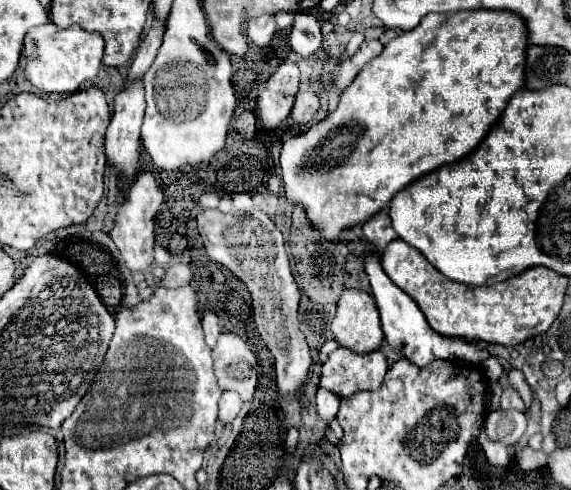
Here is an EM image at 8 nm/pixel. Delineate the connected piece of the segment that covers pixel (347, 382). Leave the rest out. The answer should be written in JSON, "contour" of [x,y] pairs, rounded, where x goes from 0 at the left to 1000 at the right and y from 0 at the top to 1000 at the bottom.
{"contour":[[[592,708],[564,745],[557,790],[588,802],[595,814],[613,814],[630,798],[662,798],[676,757],[680,745],[669,716],[627,724]]]}

